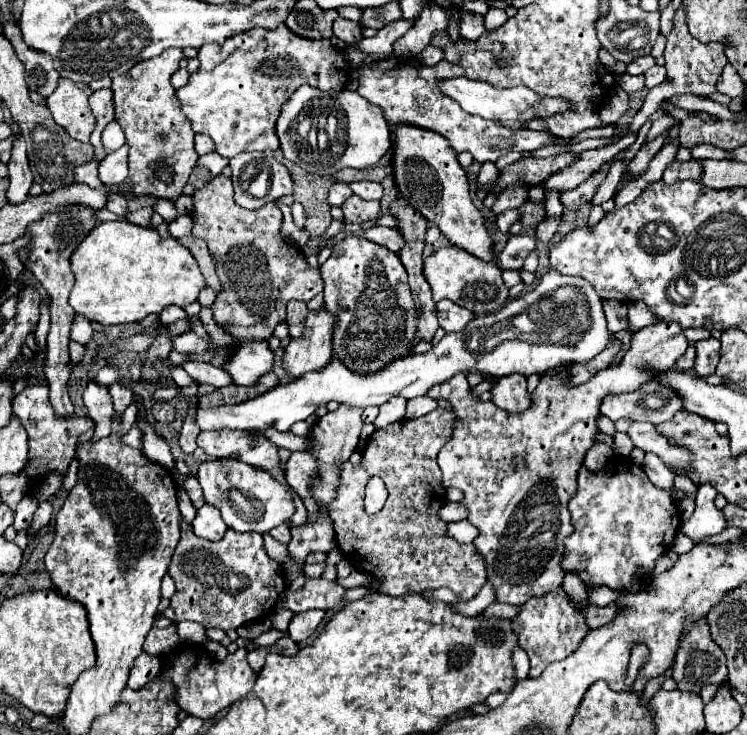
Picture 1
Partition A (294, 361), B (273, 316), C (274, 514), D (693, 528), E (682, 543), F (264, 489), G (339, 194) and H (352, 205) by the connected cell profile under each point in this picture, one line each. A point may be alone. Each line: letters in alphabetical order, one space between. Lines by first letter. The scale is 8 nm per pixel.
A
B
C F
D
E
G
H

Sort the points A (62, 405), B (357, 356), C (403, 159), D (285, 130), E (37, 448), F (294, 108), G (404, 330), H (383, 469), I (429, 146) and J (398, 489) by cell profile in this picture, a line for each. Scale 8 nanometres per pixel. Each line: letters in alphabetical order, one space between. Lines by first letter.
A
B G
C I
D F
E
H J

